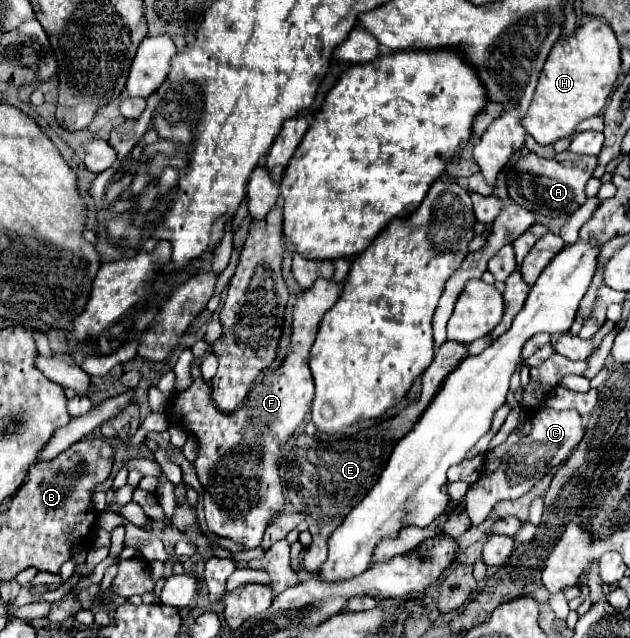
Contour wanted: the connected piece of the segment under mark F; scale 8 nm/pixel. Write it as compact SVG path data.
M317 279L317 283L313 283L313 287L303 289L297 295L295 305L293 305L291 339L289 339L289 351L287 351L285 361L281 363L281 367L277 371L273 371L269 375L271 383L255 383L251 387L247 399L243 401L243 405L237 411L233 411L233 413L219 411L219 407L211 399L209 383L203 379L199 365L191 365L193 381L191 381L189 389L177 391L169 399L167 407L165 407L165 415L167 415L169 423L179 425L181 429L185 429L187 435L193 435L195 441L199 443L199 451L197 451L197 459L193 461L193 467L195 467L199 483L205 489L203 507L205 507L205 519L207 519L211 533L231 537L233 541L245 545L247 549L253 549L253 547L261 545L263 533L265 533L267 525L271 523L271 519L281 513L281 509L285 505L283 483L281 483L281 475L279 475L281 449L287 445L287 441L293 437L293 433L305 421L305 417L309 413L309 407L313 401L313 379L311 379L311 371L307 365L309 349L315 341L315 333L317 333L317 325L319 325L321 317L337 303L337 299L341 297L341 291L343 291L343 281L337 283L333 279Z

